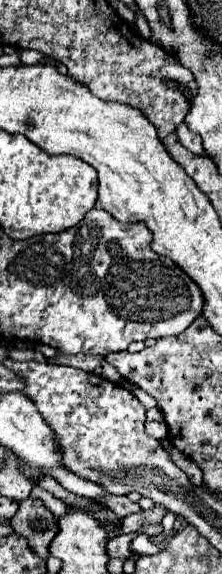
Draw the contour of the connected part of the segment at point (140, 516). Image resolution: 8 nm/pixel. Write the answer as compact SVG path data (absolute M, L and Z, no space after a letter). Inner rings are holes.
M155 506L153 510L141 510L141 512L137 512L137 514L129 514L129 516L125 516L125 518L121 520L121 526L117 526L117 530L119 530L121 534L135 534L135 532L139 532L143 526L147 526L147 524L159 524L159 522L163 520L165 512L167 512L165 508Z

